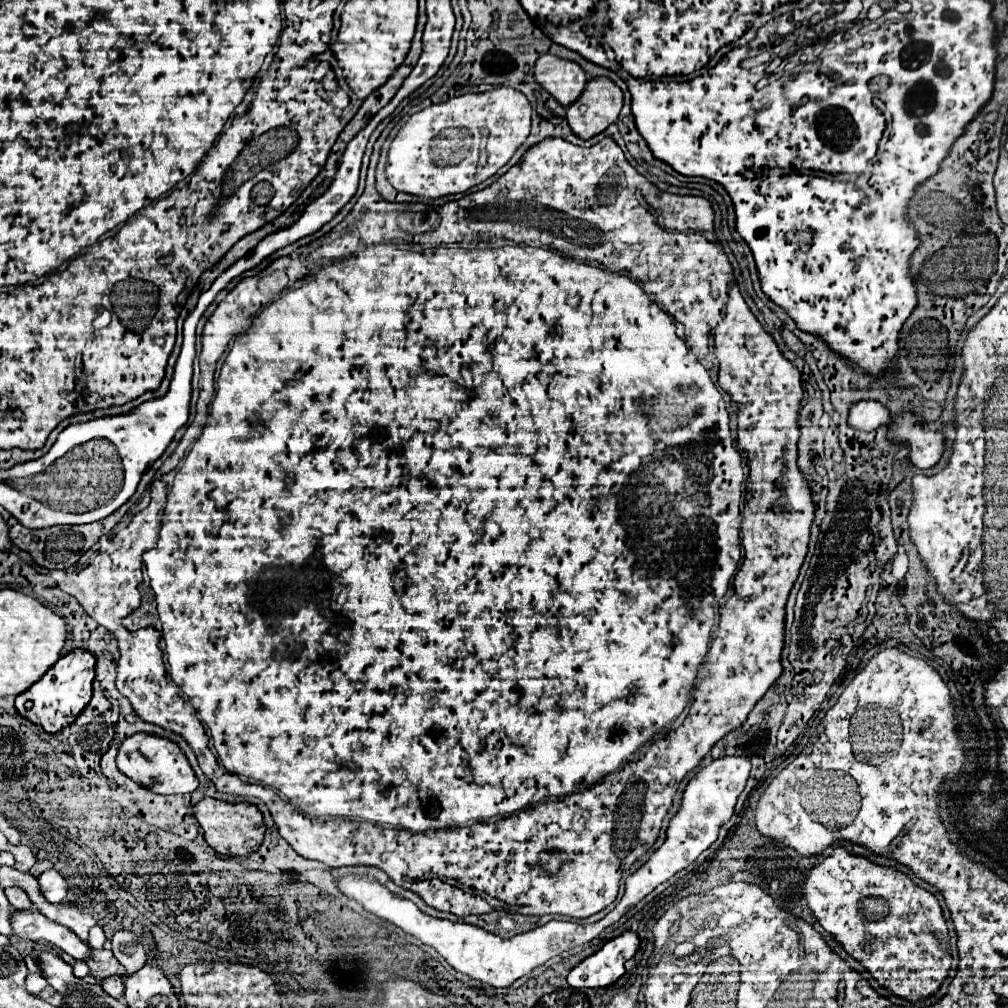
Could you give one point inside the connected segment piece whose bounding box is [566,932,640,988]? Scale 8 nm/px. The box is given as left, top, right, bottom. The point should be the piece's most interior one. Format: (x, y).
(601, 969)

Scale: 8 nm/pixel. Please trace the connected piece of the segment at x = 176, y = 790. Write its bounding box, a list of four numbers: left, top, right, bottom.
[116,734,198,794]

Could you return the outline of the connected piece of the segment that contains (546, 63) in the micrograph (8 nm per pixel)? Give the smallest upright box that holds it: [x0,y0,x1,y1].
[534,54,588,106]

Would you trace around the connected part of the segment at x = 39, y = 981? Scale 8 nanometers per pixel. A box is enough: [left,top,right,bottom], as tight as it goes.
[26,972,48,994]

